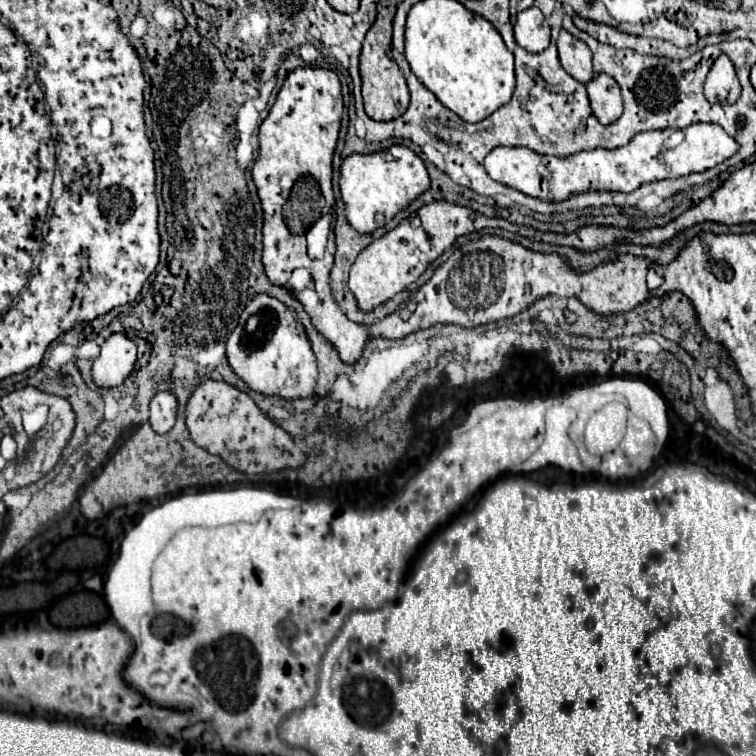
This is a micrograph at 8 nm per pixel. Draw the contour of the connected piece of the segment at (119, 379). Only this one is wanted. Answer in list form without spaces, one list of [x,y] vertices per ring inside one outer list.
[[[112,334],[100,348],[100,356],[94,360],[92,378],[96,386],[114,388],[124,384],[136,364],[136,344],[126,334]]]

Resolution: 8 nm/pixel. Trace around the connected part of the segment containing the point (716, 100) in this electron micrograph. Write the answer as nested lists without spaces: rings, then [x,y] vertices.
[[[720,56],[704,82],[704,96],[712,104],[732,104],[740,98],[740,82],[728,56]]]

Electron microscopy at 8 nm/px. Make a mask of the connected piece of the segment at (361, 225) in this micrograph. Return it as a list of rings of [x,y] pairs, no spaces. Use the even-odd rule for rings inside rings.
[[[392,146],[374,154],[352,154],[342,162],[340,194],[346,204],[348,222],[360,234],[372,234],[390,222],[428,188],[430,176],[422,158],[404,146]]]

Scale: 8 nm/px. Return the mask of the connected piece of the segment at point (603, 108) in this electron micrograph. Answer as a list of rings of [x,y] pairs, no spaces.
[[[598,74],[586,84],[586,90],[588,90],[592,112],[600,124],[608,126],[616,122],[616,118],[620,118],[622,96],[620,96],[620,86],[616,84],[614,78],[606,74]]]

